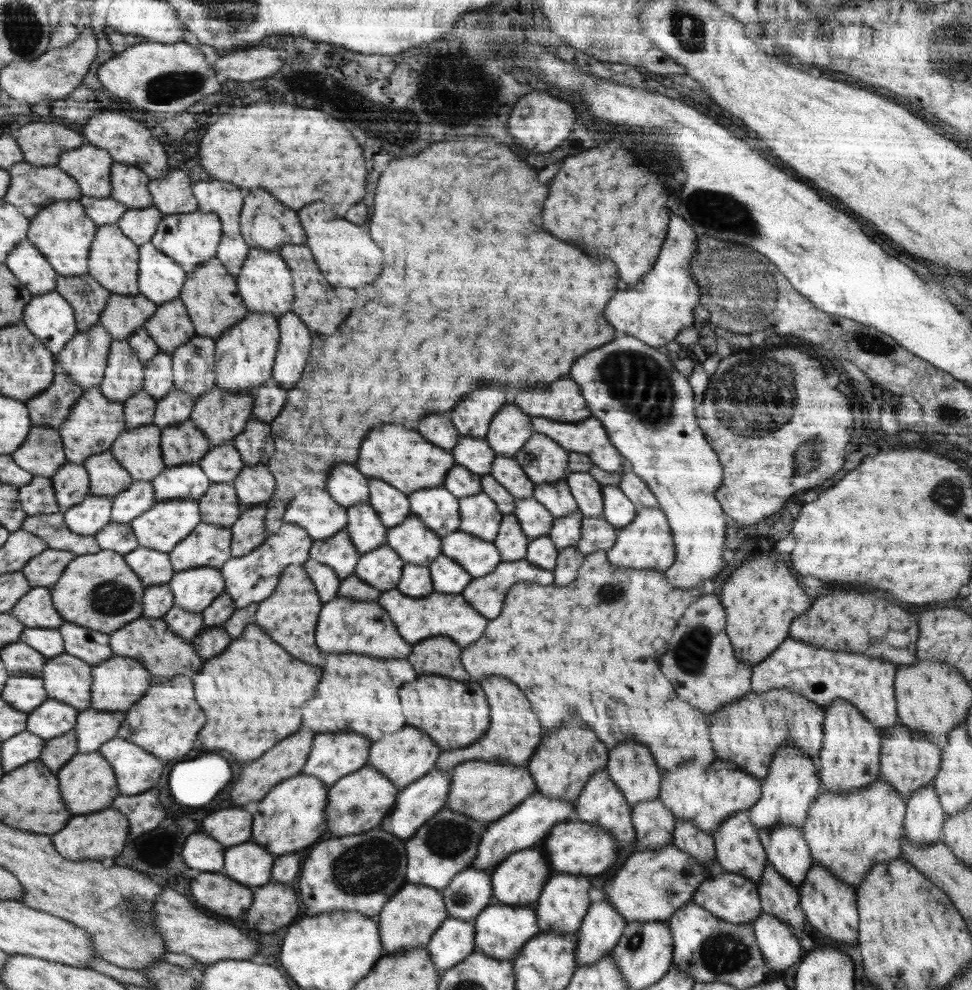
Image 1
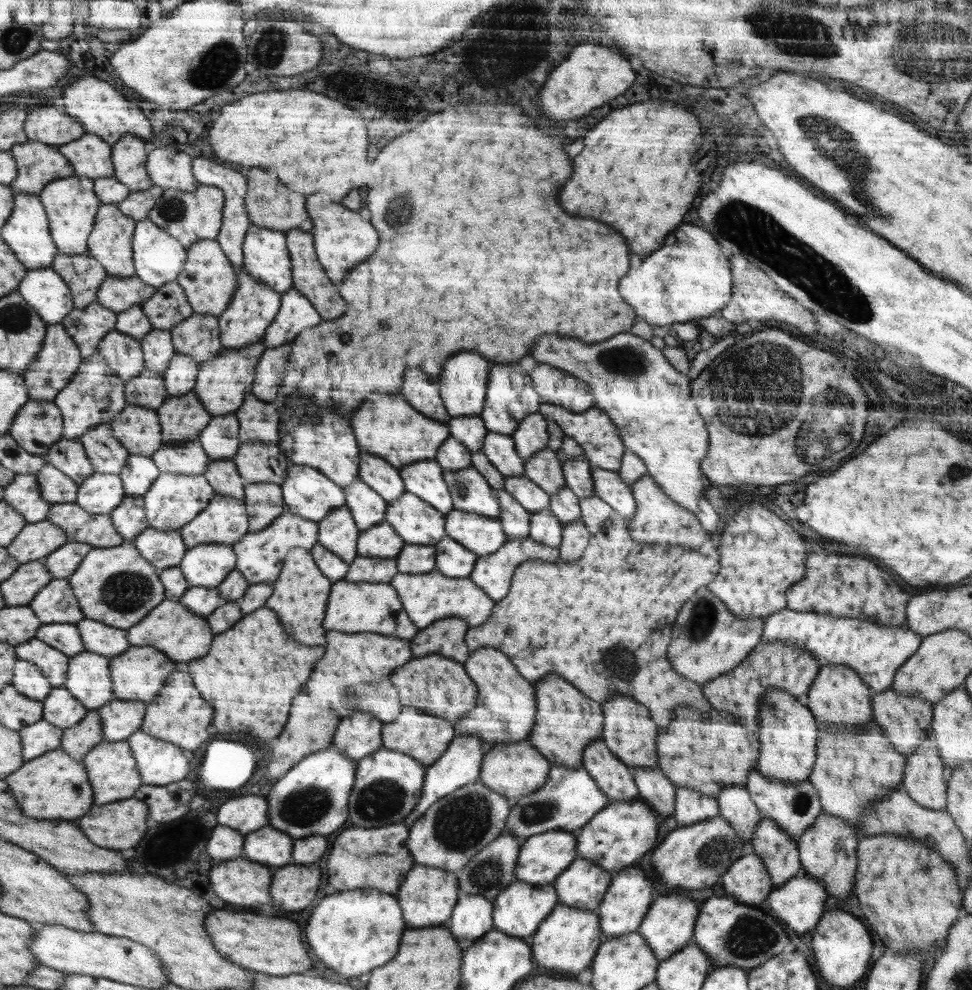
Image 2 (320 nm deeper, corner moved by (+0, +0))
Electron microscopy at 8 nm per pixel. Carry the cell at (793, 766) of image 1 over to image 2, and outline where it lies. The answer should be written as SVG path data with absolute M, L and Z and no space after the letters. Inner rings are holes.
M766 690L760 700L758 738L759 760L756 768L766 777L781 783L799 782L809 778L816 760L818 721L805 702L784 690Z

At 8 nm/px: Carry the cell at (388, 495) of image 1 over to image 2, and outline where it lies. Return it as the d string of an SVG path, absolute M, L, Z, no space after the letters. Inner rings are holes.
M364 453L364 462L360 462L360 478L383 495L389 504L406 492L406 484L396 467L378 455Z

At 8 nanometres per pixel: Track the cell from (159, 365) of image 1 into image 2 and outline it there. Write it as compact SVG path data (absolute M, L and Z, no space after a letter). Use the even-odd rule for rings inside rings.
M152 329L140 339L145 368L164 374L177 353L169 329Z

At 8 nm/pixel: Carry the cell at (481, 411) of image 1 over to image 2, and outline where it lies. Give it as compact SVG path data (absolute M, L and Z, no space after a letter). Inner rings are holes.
M460 352L456 354L456 358L448 360L448 366L444 366L444 374L440 374L440 378L444 380L438 380L438 384L439 395L451 417L479 416L483 412L489 370L490 362L474 352Z

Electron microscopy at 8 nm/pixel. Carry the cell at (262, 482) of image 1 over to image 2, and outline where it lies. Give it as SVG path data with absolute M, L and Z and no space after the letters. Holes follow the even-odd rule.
M246 441L231 459L245 483L268 481L281 485L287 478L288 458L278 444Z

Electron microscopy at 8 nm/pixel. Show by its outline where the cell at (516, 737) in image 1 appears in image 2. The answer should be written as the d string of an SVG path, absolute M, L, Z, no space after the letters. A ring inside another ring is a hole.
M494 647L476 649L463 662L468 677L478 684L479 695L476 708L466 713L454 724L455 736L476 736L484 738L489 745L508 744L508 742L522 742L529 739L535 723L536 690L514 664Z

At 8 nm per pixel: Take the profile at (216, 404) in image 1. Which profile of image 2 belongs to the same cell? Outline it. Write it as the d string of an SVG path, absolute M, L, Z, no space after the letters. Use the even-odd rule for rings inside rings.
M263 342L244 348L223 349L214 359L198 364L199 371L193 391L212 416L234 413L240 408L240 405L246 400L246 396L254 388L255 370L266 349Z

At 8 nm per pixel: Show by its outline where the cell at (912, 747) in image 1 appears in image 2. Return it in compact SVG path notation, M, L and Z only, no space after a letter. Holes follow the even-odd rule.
M890 689L882 694L874 694L871 700L873 709L873 720L882 728L884 736L890 740L894 750L900 751L907 757L916 750L926 738L931 738L929 734L933 719L933 706L926 702L924 698L914 698L914 696L900 696Z

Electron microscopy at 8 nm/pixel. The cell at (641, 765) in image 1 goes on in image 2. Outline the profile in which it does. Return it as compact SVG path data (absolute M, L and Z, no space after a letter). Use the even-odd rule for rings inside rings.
M612 696L601 706L603 709L603 731L601 739L626 766L635 768L652 768L658 762L657 740L659 726L652 720L646 706L640 705L634 698L626 696Z

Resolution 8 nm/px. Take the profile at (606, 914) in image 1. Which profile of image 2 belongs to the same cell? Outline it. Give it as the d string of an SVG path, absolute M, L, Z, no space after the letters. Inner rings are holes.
M628 868L624 872L620 872L616 878L611 879L610 886L596 909L596 913L600 917L600 928L604 940L637 930L653 902L652 892L654 892L654 889L654 881L649 870L644 872L640 868Z

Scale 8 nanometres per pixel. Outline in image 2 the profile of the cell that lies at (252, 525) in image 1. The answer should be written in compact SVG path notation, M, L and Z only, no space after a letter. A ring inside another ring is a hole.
M268 481L245 483L244 502L249 516L249 532L266 528L286 510L279 484Z

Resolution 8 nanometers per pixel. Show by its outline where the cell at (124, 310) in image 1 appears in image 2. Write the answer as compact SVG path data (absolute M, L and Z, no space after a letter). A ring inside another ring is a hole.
M107 275L97 290L96 298L102 306L119 313L131 306L142 305L155 293L155 289L138 277Z

